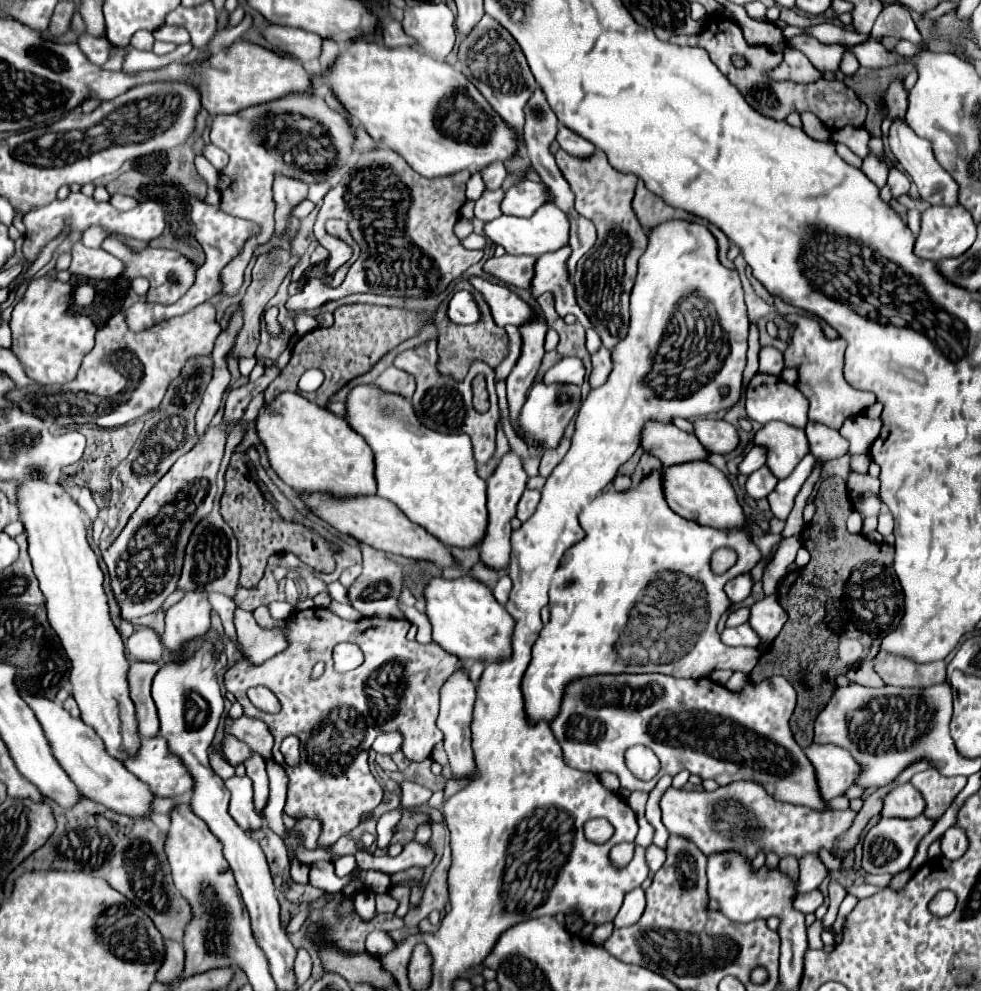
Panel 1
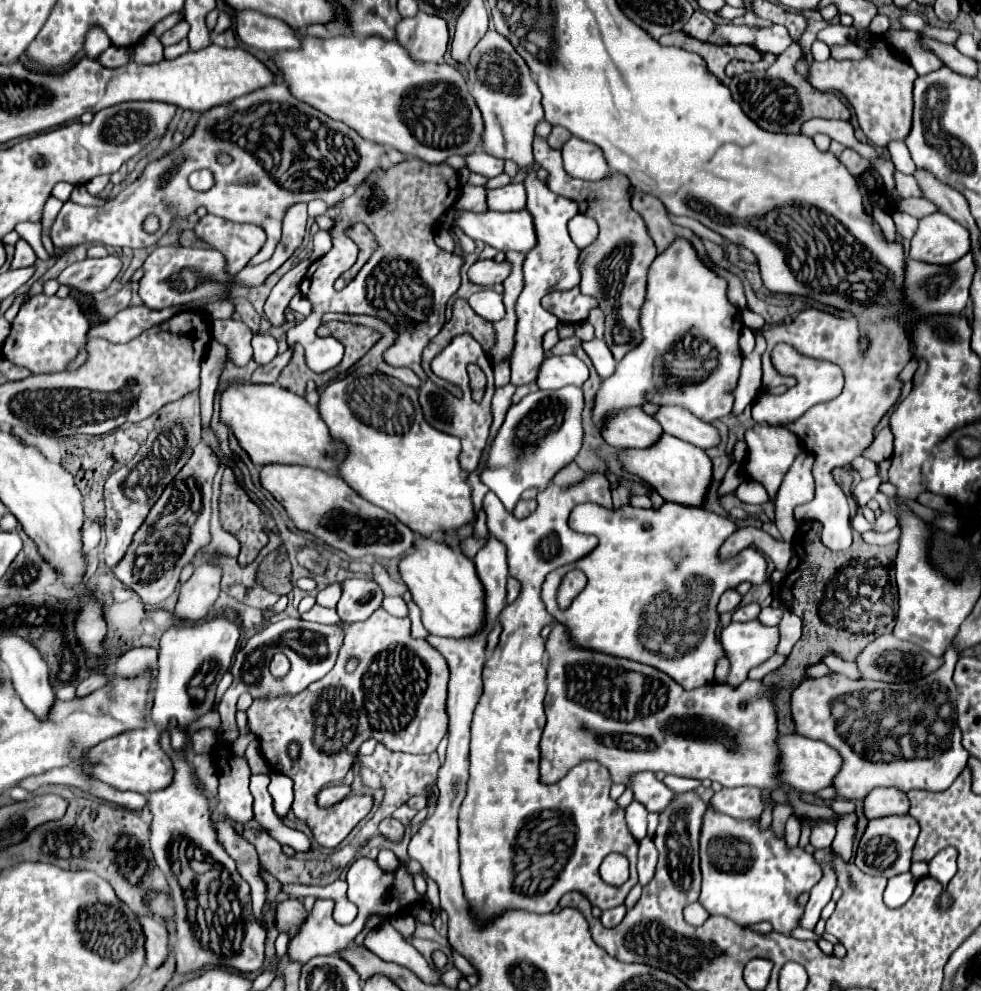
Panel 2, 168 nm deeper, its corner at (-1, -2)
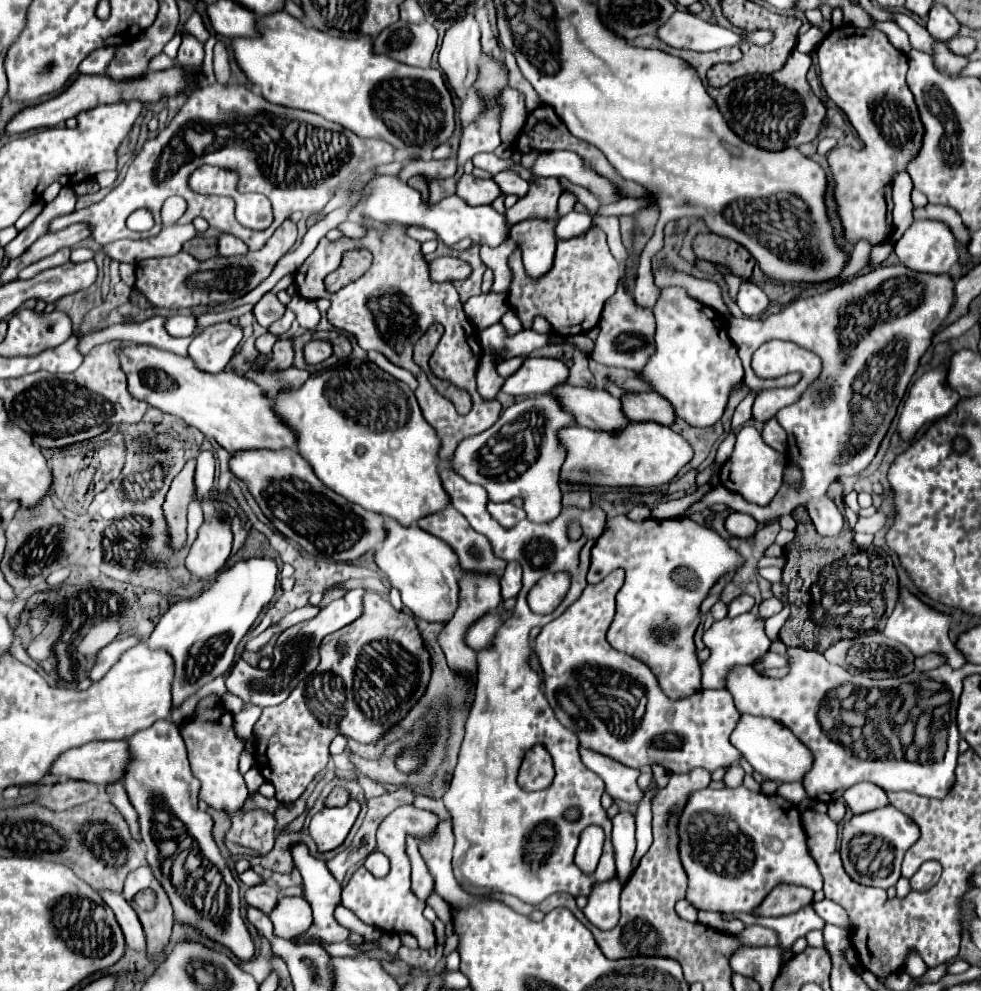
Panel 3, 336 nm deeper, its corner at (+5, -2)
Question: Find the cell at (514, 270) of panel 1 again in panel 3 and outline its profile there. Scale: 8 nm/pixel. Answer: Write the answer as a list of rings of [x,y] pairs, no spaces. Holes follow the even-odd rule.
[[[438,257],[430,263],[430,277],[434,281],[464,281],[472,275],[470,263],[458,257]]]

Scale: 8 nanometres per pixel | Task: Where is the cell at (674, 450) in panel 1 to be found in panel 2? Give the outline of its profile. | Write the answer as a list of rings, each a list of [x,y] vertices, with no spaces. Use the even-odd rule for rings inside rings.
[[[640,407],[618,409],[606,413],[600,435],[608,445],[618,449],[646,449],[658,441],[658,437],[662,435],[662,427]]]

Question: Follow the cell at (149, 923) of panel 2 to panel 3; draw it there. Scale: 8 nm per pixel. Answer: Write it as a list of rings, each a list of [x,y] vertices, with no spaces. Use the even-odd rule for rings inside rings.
[[[100,891],[100,895],[104,897],[106,905],[114,911],[122,931],[124,931],[124,937],[126,937],[126,943],[132,951],[144,951],[146,949],[146,935],[144,935],[144,927],[136,915],[136,911],[128,905],[128,901],[120,895],[120,893],[106,893],[106,891]]]

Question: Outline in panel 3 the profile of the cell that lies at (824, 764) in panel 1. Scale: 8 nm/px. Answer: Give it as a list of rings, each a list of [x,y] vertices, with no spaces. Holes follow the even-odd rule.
[[[742,715],[732,737],[732,745],[746,757],[746,761],[758,771],[764,779],[776,781],[776,783],[794,783],[802,781],[804,775],[814,765],[812,751],[784,725],[780,725],[774,719],[768,717],[754,717],[754,715]]]

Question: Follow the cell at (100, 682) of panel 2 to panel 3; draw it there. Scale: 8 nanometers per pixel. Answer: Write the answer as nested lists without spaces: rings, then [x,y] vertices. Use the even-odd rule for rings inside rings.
[[[126,637],[126,639],[118,639],[118,641],[106,645],[106,647],[98,653],[98,659],[96,659],[96,663],[94,663],[92,671],[90,671],[90,681],[100,681],[100,679],[108,673],[108,669],[120,659],[120,655],[122,655],[126,649],[134,647],[136,643],[138,643],[138,637]]]

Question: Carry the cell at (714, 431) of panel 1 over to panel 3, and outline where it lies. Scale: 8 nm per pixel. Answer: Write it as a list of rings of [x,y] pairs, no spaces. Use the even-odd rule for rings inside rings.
[[[654,391],[622,397],[622,409],[626,409],[626,417],[630,417],[630,421],[654,421],[666,427],[672,427],[676,423],[676,413],[670,401]]]

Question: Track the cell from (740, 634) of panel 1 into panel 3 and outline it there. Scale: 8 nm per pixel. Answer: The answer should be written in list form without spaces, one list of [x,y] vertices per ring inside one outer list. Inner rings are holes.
[[[744,613],[740,617],[724,617],[716,621],[704,633],[704,645],[710,649],[710,659],[702,663],[702,689],[726,689],[726,677],[732,667],[754,665],[770,647],[770,639],[764,631],[764,621],[754,613]]]

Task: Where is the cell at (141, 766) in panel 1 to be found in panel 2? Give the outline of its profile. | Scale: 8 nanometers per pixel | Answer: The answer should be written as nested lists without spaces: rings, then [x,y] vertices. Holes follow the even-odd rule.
[[[148,725],[146,729],[124,731],[112,739],[94,745],[82,759],[88,765],[84,767],[84,771],[120,791],[136,791],[146,795],[150,791],[164,789],[168,787],[168,783],[172,783],[174,771],[170,757],[162,751],[158,741],[160,741],[160,733],[156,731],[154,725]]]

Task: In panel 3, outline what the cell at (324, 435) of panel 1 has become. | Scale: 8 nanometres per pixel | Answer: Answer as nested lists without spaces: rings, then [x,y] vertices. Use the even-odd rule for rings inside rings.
[[[134,345],[122,351],[130,393],[152,407],[182,417],[188,425],[200,429],[208,439],[216,439],[230,455],[252,449],[294,449],[296,431],[274,411],[266,391],[254,381],[236,373],[202,373],[190,357],[180,357],[148,345]]]

